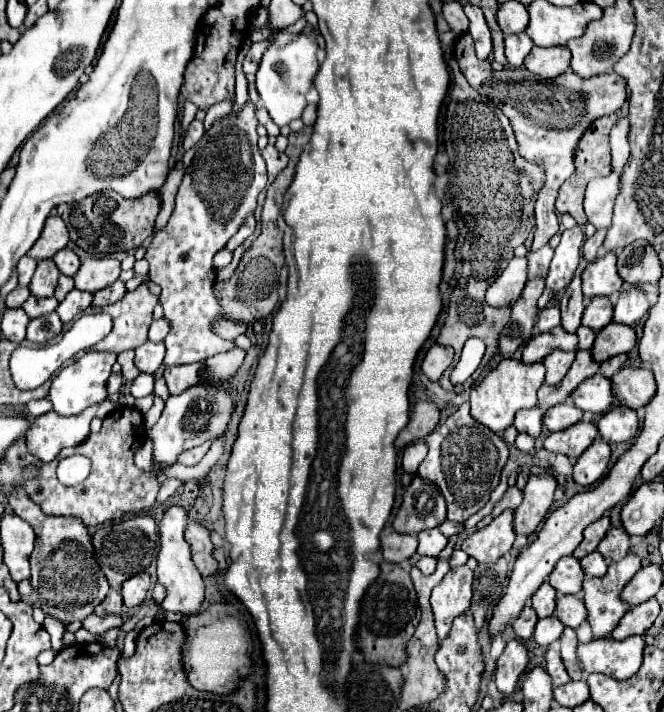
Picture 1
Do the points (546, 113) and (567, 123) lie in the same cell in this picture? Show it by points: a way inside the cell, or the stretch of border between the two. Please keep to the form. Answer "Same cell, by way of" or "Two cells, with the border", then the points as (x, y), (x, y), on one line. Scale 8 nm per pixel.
Same cell, by way of (556, 121)

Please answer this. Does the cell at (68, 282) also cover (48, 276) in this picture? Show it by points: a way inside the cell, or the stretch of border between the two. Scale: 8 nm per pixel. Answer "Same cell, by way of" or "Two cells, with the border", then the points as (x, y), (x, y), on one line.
Two cells, with the border (54, 296), (61, 274)

